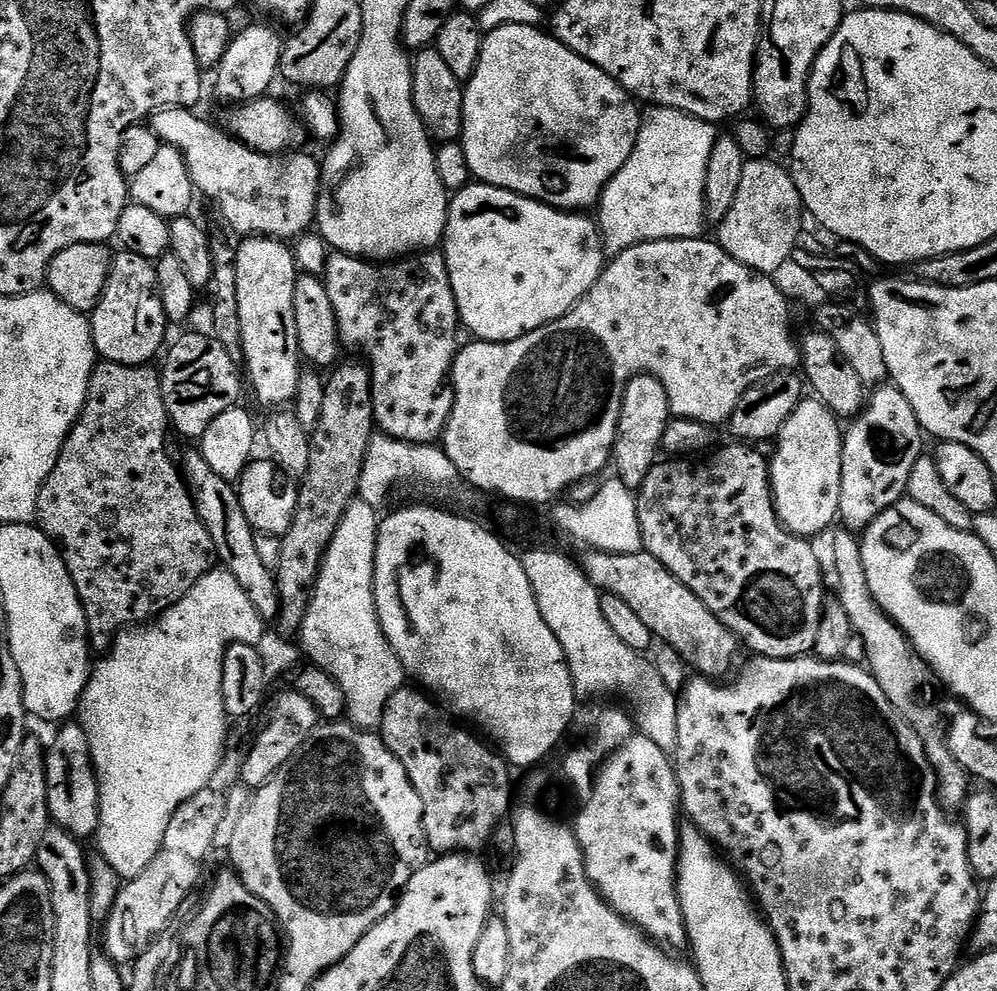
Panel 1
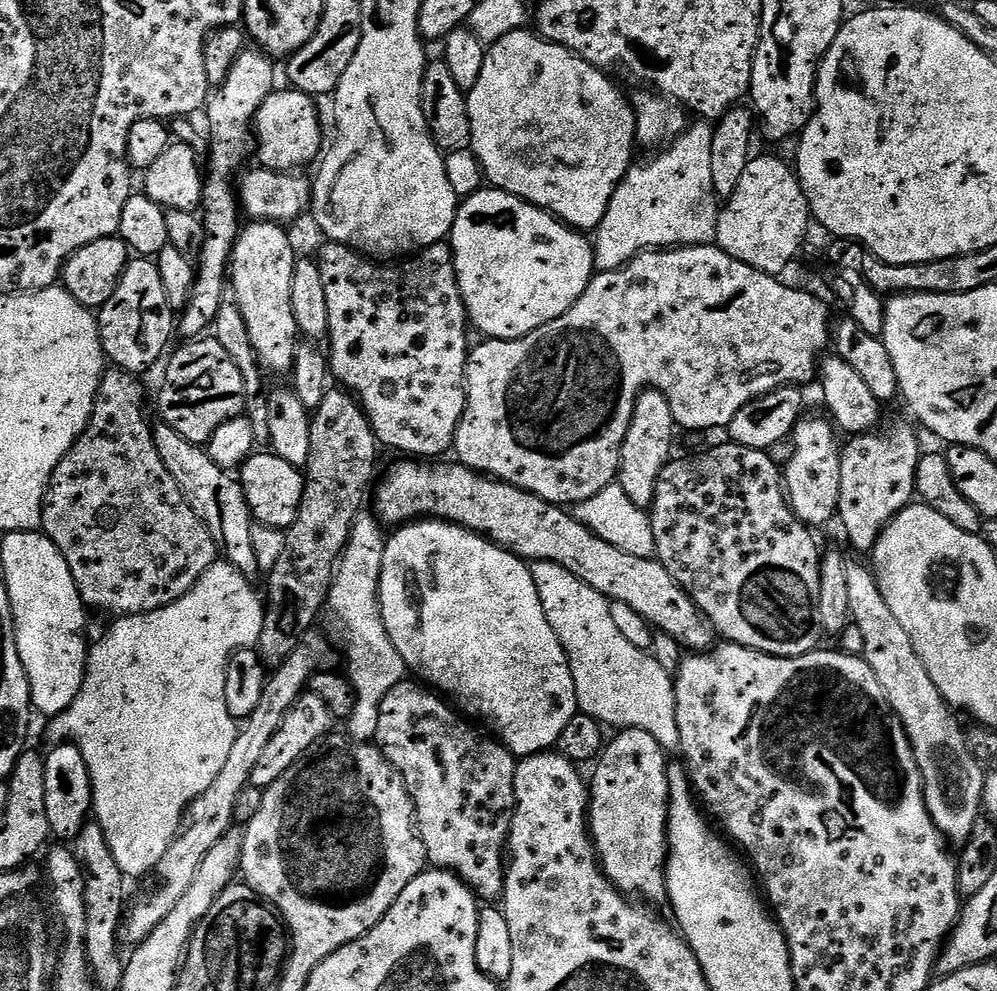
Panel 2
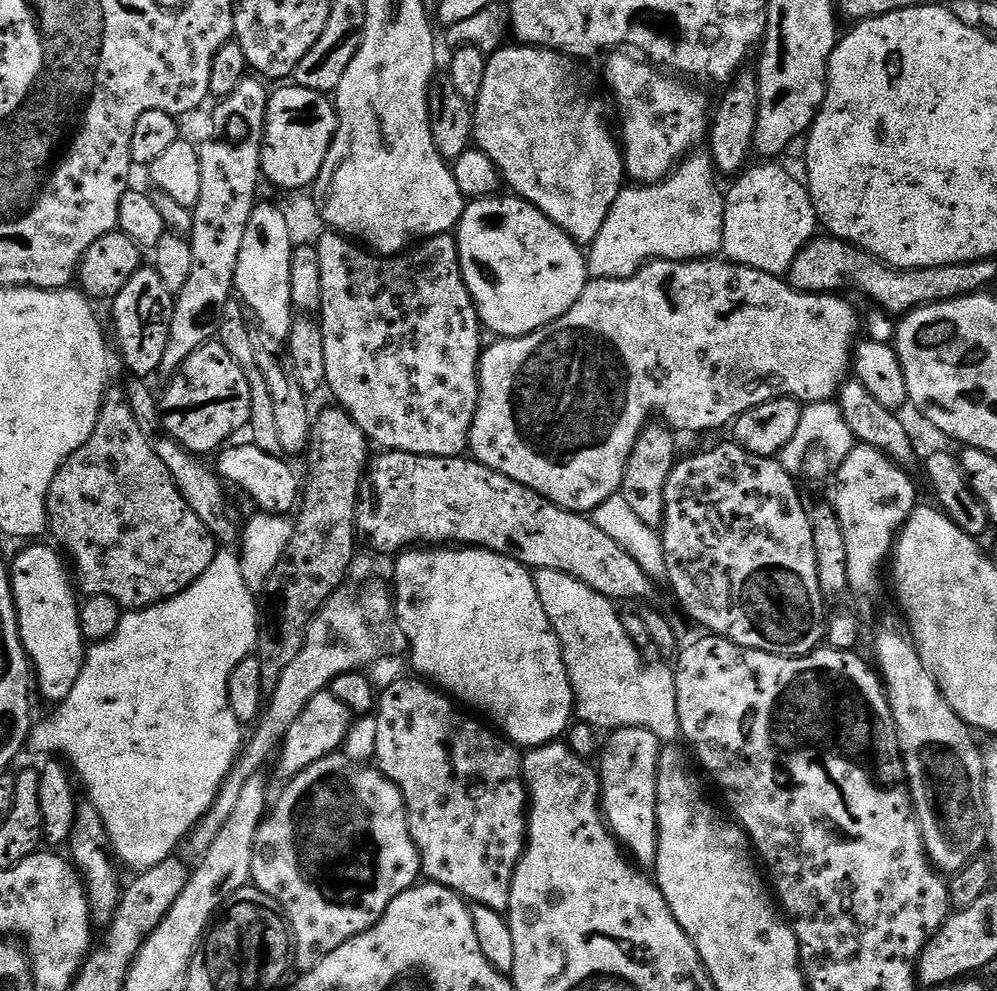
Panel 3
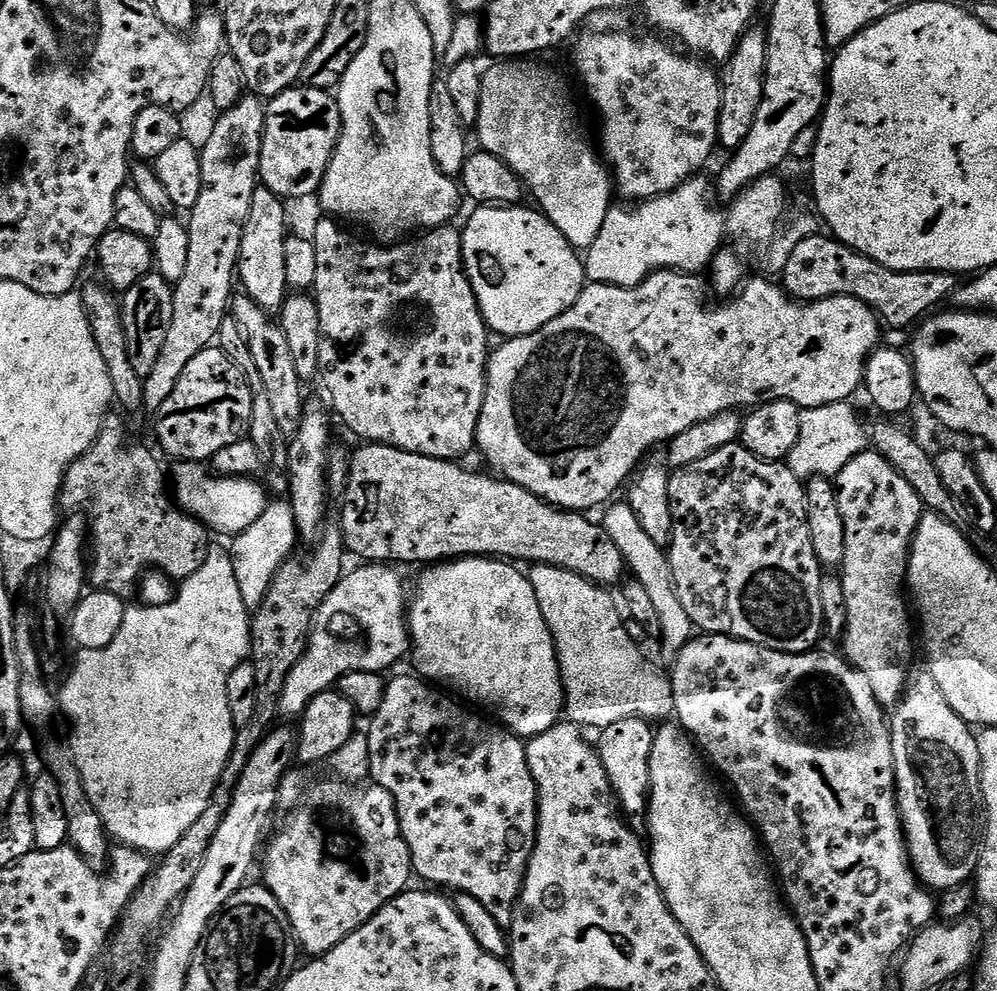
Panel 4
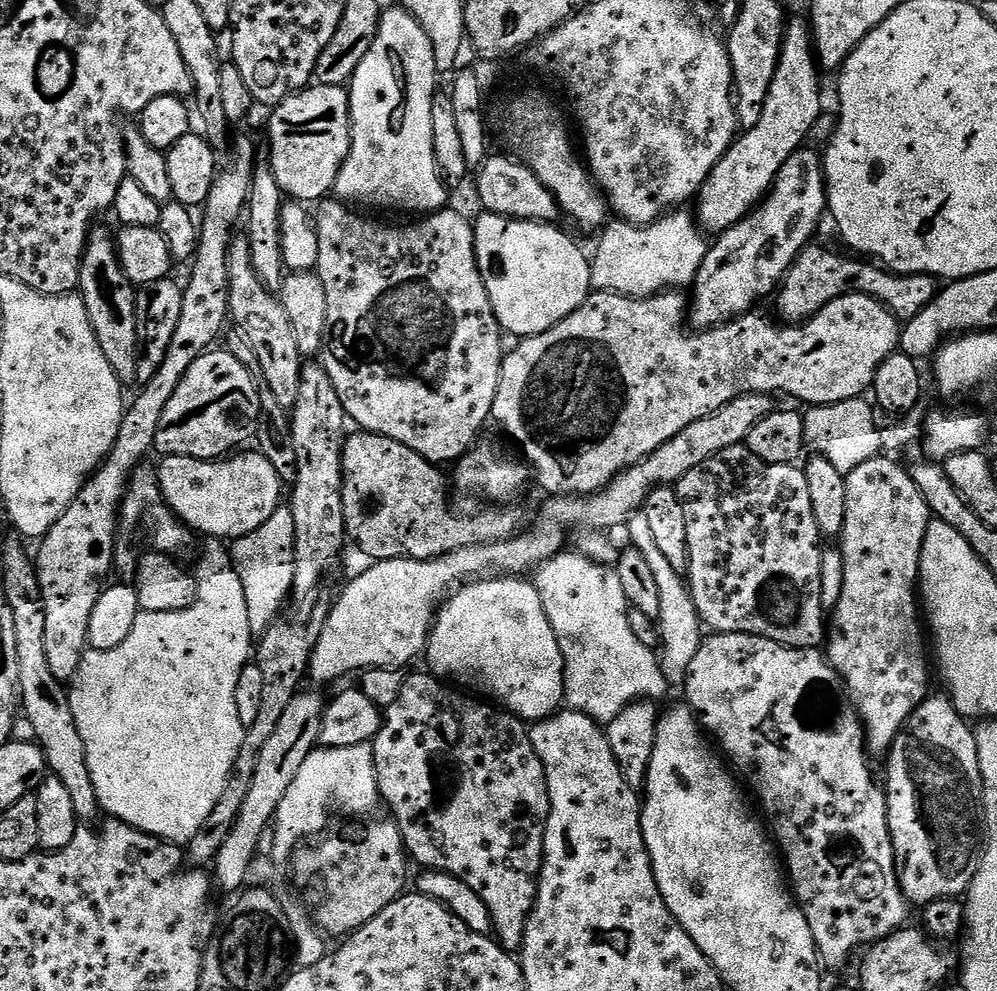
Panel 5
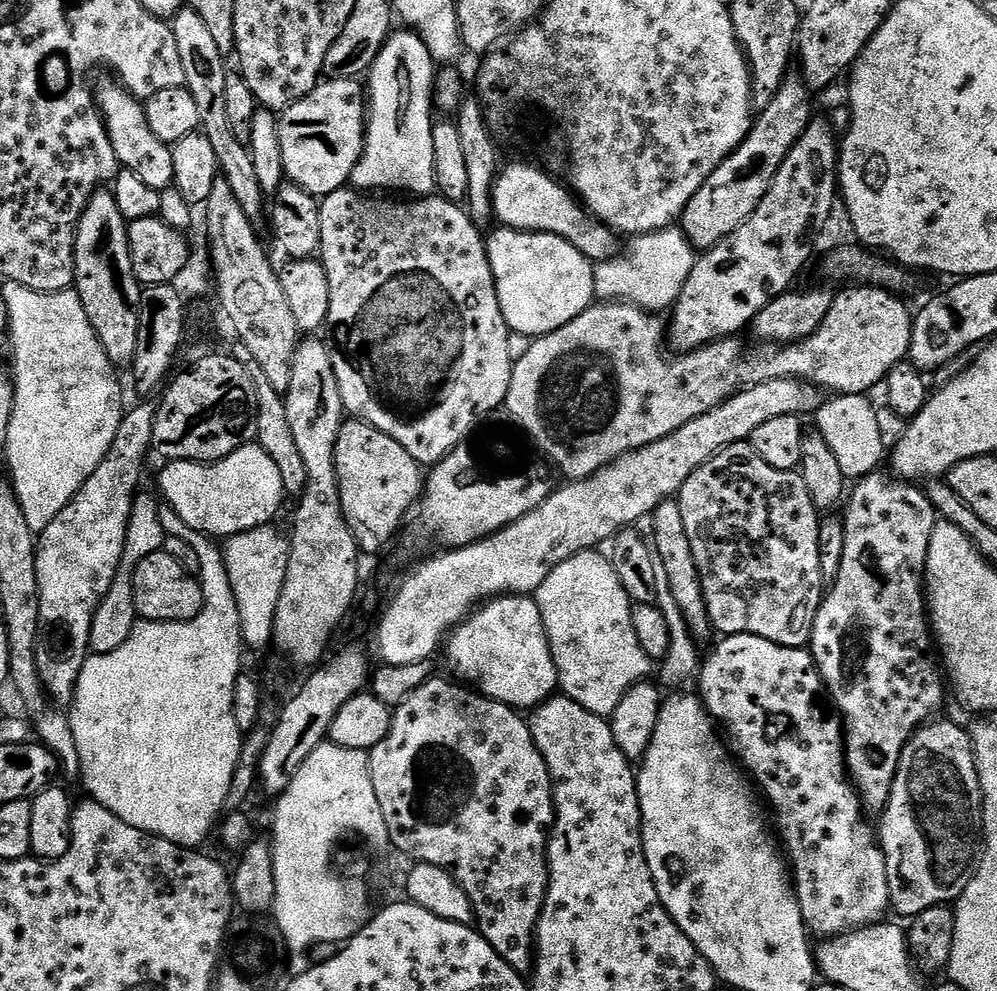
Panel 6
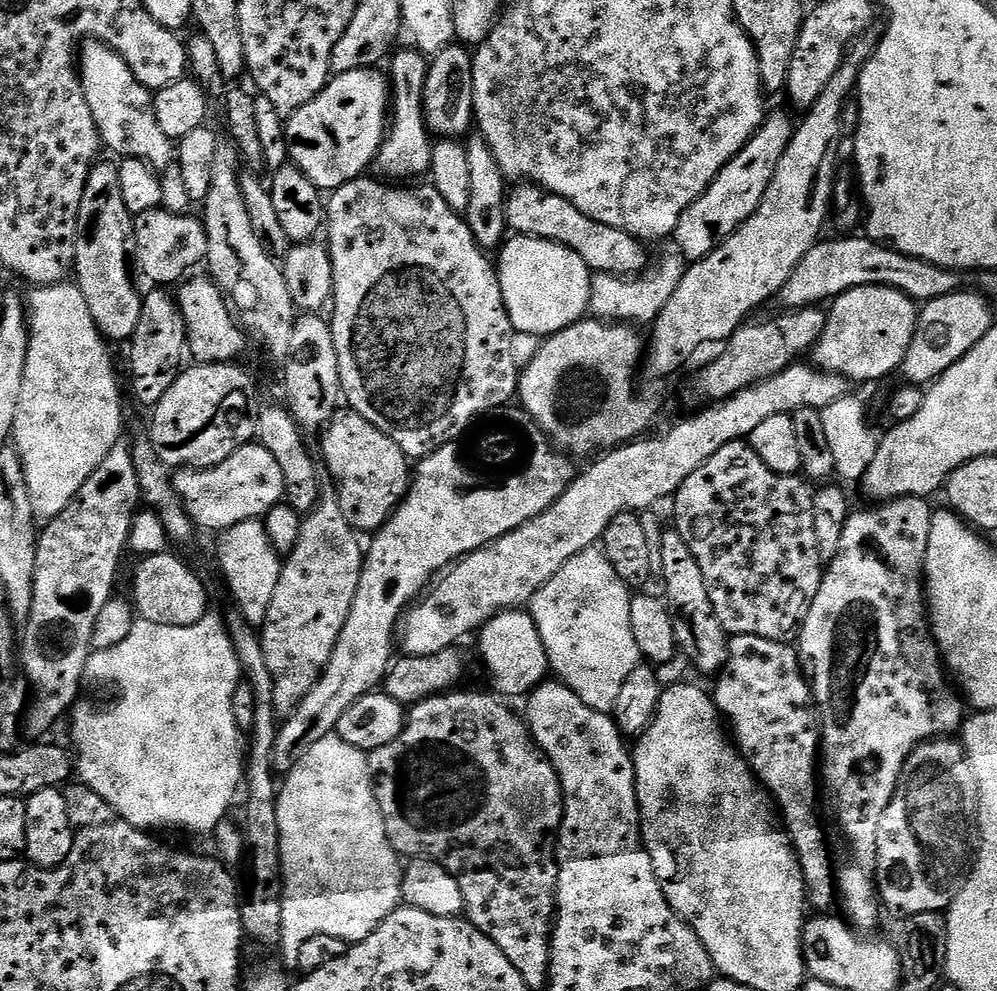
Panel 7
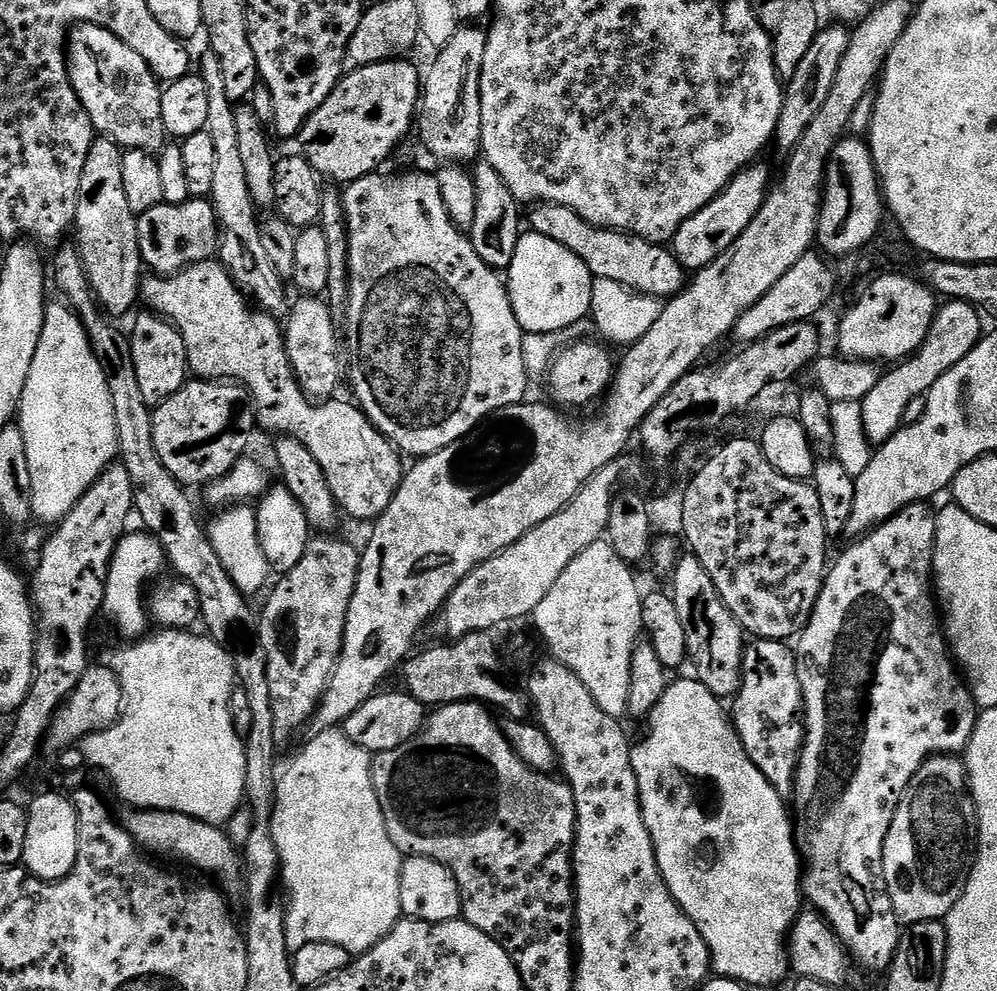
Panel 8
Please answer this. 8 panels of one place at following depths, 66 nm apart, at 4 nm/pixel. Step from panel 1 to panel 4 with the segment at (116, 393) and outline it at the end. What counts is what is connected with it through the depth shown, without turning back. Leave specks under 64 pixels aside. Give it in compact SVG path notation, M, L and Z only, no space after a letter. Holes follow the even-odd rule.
M112 418L105 423L100 439L92 444L90 451L82 454L82 458L70 465L64 476L59 507L63 511L65 508L68 514L83 510L90 517L90 584L100 592L123 598L135 597L141 577L151 569L164 572L175 582L183 582L202 570L208 557L209 529L184 511L170 495L168 488L164 489L166 472L160 469L160 464L156 461L157 453L153 452L144 444L135 444L128 437L123 422Z

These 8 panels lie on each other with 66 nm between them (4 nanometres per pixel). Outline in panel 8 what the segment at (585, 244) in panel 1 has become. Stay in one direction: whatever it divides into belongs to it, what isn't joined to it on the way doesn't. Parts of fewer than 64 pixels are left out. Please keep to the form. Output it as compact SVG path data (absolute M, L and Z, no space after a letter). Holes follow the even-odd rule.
M531 230L521 235L518 246L514 250L514 258L506 269L508 297L520 327L525 333L561 332L563 328L568 328L571 324L585 319L592 310L593 279L590 270L586 270L586 262L582 262L582 258L570 254L566 246L558 246L558 242L550 238L542 238L542 234Z

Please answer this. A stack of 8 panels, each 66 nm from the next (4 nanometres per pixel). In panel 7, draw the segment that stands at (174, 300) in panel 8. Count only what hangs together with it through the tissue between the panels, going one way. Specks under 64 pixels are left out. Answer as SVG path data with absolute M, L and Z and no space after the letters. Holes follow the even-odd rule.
M211 278L203 279L193 284L181 283L178 288L180 313L184 315L184 328L188 332L186 348L196 364L227 364L243 354L246 333L234 319L233 309L220 287ZM351 410L337 411L328 427L323 429L320 438L321 453L319 452L319 455L322 457L326 472L328 467L328 472L336 483L334 491L340 499L342 514L346 514L346 518L352 523L357 533L379 532L408 493L409 457L405 456L398 442L394 442L394 438L382 434L382 430L366 422L362 414Z

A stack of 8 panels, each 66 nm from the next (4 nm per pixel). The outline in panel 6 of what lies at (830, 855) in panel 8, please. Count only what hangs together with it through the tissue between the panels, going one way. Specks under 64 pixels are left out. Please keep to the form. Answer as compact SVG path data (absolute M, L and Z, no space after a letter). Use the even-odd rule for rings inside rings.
M880 470L871 472L855 481L853 492L851 489L847 501L849 512L842 516L846 534L842 566L823 593L810 641L812 660L842 721L844 762L852 787L859 792L863 807L876 814L883 813L888 805L898 762L908 739L939 713L936 711L944 704L944 688L946 692L946 680L934 655L924 575L930 538L938 517L927 495L916 489L919 487L897 482L891 475L882 473Z

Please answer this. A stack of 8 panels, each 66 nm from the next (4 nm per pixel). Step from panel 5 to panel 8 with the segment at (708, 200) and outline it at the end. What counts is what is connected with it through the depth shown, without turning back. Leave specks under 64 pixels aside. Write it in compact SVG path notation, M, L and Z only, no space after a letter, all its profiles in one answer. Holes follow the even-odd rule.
M753 162L737 174L724 191L715 196L710 203L702 206L698 214L686 218L682 226L678 226L678 234L670 242L670 251L676 257L676 261L685 270L699 270L710 266L714 258L718 258L754 222L758 210L764 204L764 197L770 191L770 180L768 184L768 168L761 162Z

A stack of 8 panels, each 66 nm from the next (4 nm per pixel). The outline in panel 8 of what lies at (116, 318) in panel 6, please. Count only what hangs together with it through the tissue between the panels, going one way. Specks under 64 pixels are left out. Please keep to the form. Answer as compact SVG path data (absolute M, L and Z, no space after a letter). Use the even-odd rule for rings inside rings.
M95 137L92 141L90 152L86 158L86 165L82 170L82 182L79 183L79 198L76 200L76 223L74 225L74 236L76 232L76 247L79 250L80 257L83 260L83 268L86 270L87 280L91 284L92 292L95 293L96 299L99 301L101 308L111 317L126 315L134 306L136 300L139 301L140 293L142 290L142 277L144 274L143 260L141 258L141 248L138 246L138 230L137 230L137 215L130 210L130 204L126 199L126 192L122 190L122 158L124 157L123 149L119 144L108 137Z

